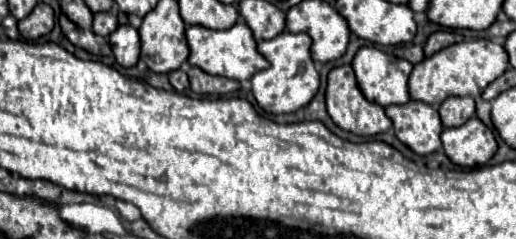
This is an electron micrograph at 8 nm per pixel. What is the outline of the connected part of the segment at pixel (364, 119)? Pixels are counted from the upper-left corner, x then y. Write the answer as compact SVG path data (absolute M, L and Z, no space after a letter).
M340 65L330 71L328 87L326 87L326 105L328 105L328 113L332 121L344 131L352 131L356 135L370 137L370 135L384 133L388 127L392 127L392 121L386 117L384 109L378 103L372 103L362 95L352 65Z

